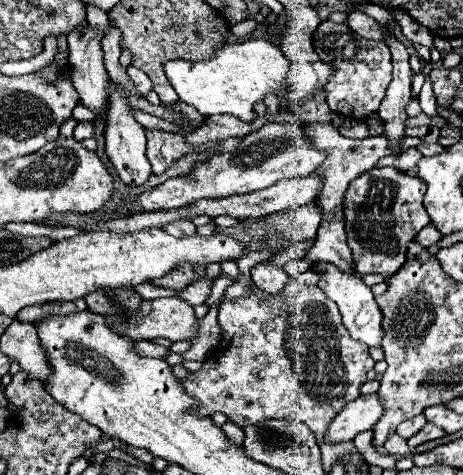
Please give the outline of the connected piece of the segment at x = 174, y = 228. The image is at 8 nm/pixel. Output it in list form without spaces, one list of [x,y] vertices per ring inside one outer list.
[[[176,219],[176,221],[168,223],[168,225],[164,225],[164,231],[170,233],[170,235],[176,235],[176,237],[184,237],[184,235],[196,233],[196,227],[188,219]]]

